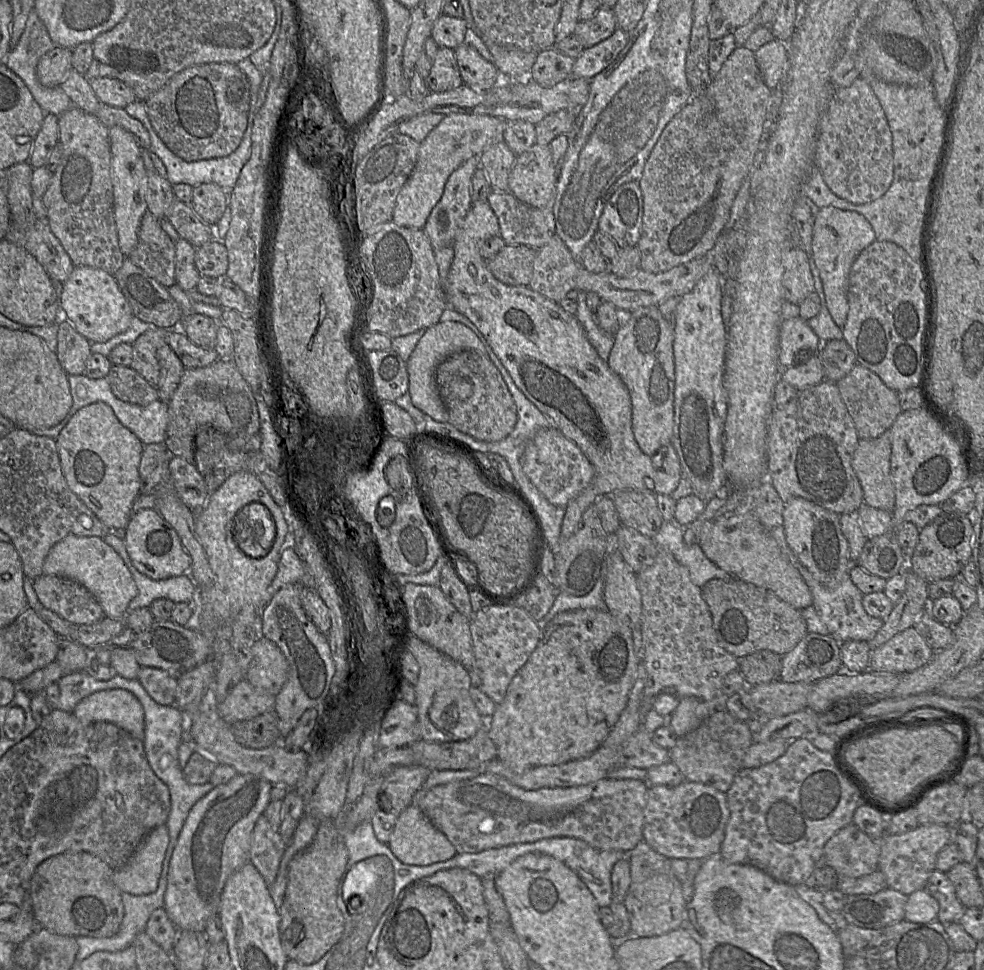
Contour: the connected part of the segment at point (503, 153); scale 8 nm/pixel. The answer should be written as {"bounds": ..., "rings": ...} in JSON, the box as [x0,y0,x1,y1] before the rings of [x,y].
{"bounds":[479,140,515,191],"rings":[[[504,140],[490,144],[479,155],[479,165],[484,169],[492,190],[509,191],[508,178],[515,157]]]}

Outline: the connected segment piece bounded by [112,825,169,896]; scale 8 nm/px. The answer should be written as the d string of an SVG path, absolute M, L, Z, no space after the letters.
M166 825L150 831L129 860L114 870L114 885L121 892L135 896L154 892L168 845L169 833Z

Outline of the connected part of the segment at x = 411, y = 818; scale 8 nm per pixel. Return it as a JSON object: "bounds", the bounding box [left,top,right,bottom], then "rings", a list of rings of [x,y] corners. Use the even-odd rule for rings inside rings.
{"bounds":[388,804,457,866],"rings":[[[412,804],[398,815],[388,847],[399,861],[415,866],[445,862],[457,854],[448,838],[431,823],[418,805]]]}

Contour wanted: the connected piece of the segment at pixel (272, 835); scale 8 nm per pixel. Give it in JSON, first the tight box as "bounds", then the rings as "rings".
{"bounds":[250,814,286,885],"rings":[[[264,814],[255,823],[250,846],[250,862],[255,866],[268,885],[278,874],[286,844],[278,830],[272,828]]]}

